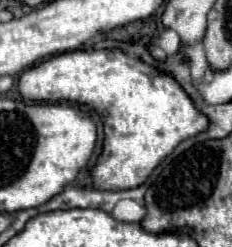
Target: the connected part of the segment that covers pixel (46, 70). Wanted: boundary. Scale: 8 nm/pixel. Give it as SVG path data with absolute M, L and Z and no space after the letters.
M117 48L93 50L93 52L73 50L73 52L51 56L49 60L41 62L39 66L25 70L19 78L17 88L25 100L81 102L81 104L93 108L101 116L105 140L103 140L103 150L97 158L97 164L91 170L95 190L129 190L129 188L141 186L147 180L147 176L155 170L155 166L165 156L169 156L179 142L205 130L205 116L195 110L195 106L191 104L191 100L187 98L183 88L171 76L157 72L155 68L147 66L141 60L127 56L125 52L121 52Z

